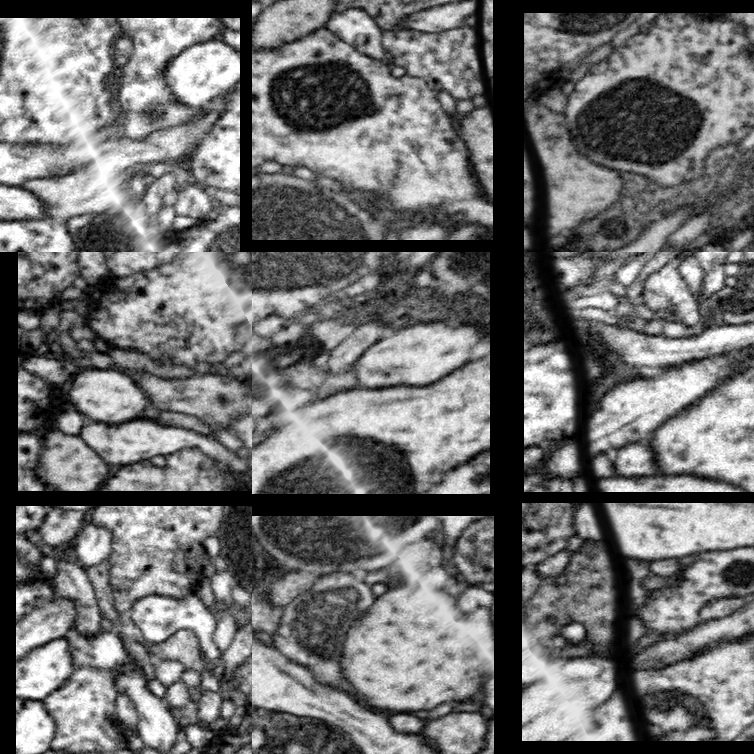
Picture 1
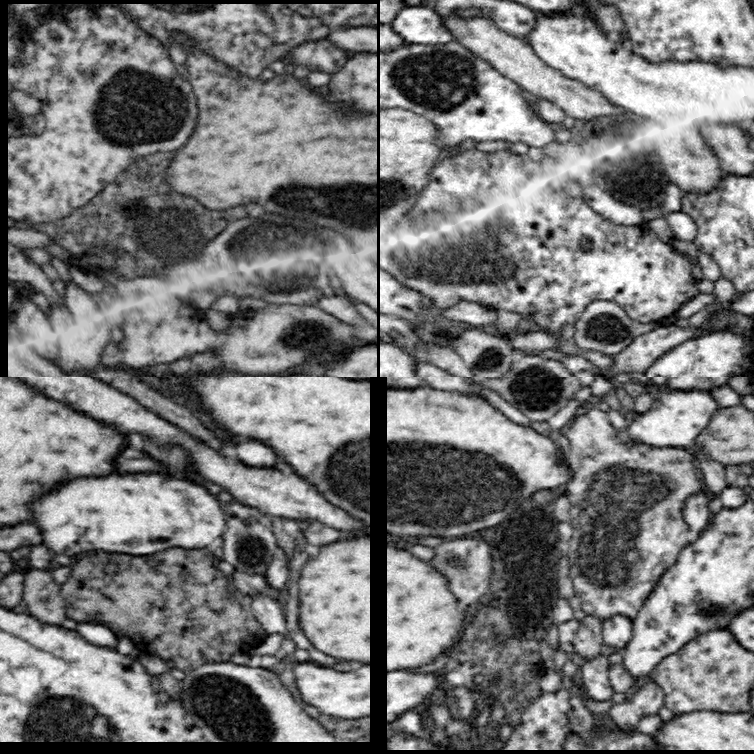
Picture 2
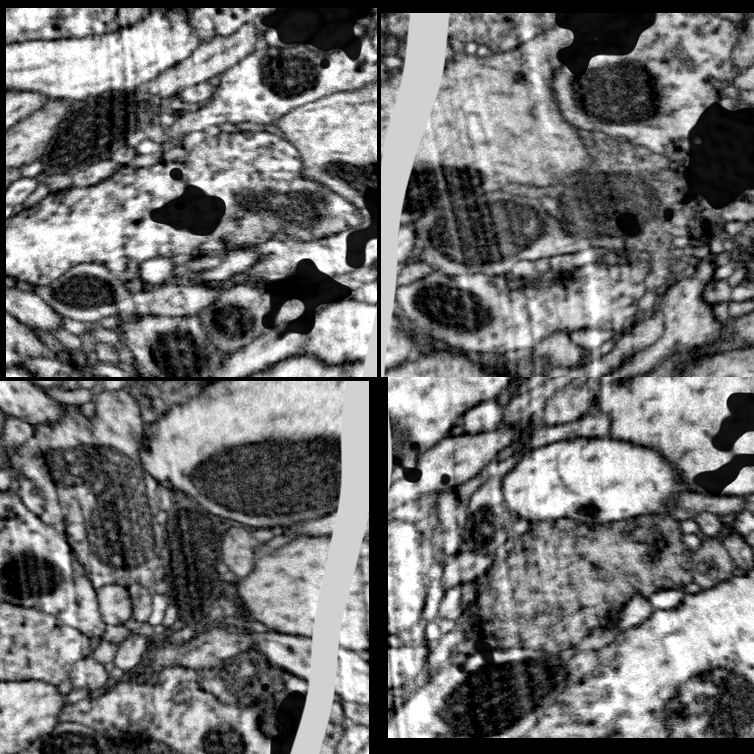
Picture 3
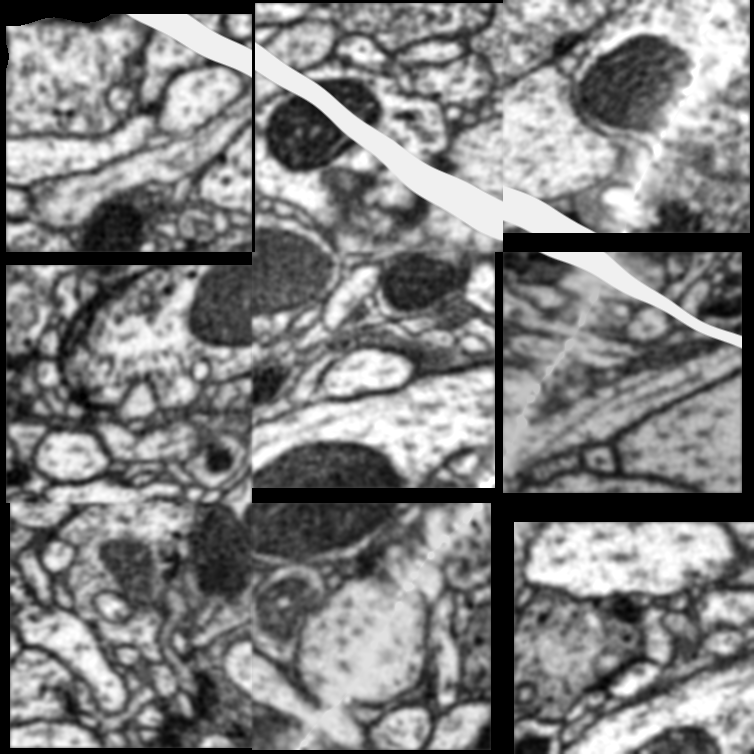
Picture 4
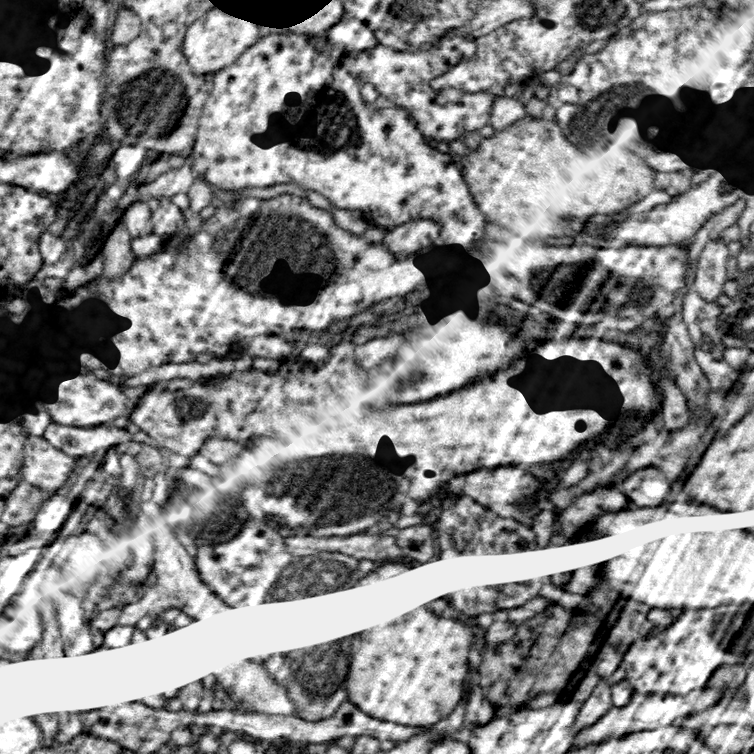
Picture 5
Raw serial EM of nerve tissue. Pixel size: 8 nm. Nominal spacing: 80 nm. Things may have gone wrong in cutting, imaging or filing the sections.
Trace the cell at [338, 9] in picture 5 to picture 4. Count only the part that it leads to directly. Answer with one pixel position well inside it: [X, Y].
[62, 203]

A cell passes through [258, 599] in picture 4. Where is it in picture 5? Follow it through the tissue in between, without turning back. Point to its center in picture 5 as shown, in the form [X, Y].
[312, 660]

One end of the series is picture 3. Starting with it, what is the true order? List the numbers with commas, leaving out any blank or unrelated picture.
3, 2, 4, 1, 5

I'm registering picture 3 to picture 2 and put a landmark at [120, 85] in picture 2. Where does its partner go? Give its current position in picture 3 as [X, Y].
[649, 74]

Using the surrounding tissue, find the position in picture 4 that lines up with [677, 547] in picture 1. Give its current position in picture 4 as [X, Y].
[680, 587]

